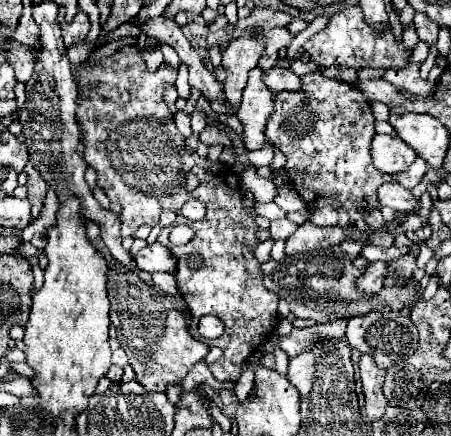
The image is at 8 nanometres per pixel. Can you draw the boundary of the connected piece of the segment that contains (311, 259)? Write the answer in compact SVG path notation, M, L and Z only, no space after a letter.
M340 247L316 249L302 255L284 257L282 261L266 261L260 263L260 269L264 273L264 285L268 291L286 299L290 303L290 311L298 319L314 319L316 323L360 317L376 311L382 305L390 307L392 311L402 311L404 307L414 307L418 301L422 301L422 287L416 285L414 279L408 279L402 285L394 283L392 287L382 287L376 297L364 297L364 293L356 289L356 279L362 275L362 269L354 267L350 255L342 253Z

